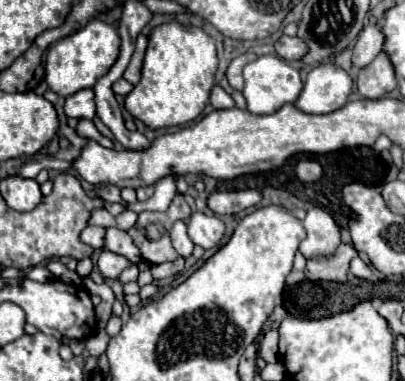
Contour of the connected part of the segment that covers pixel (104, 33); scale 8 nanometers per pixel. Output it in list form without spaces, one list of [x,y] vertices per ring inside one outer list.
[[[94,18],[78,32],[58,40],[46,54],[46,82],[60,96],[72,96],[82,88],[92,88],[100,76],[104,76],[118,58],[120,36],[106,22]]]

